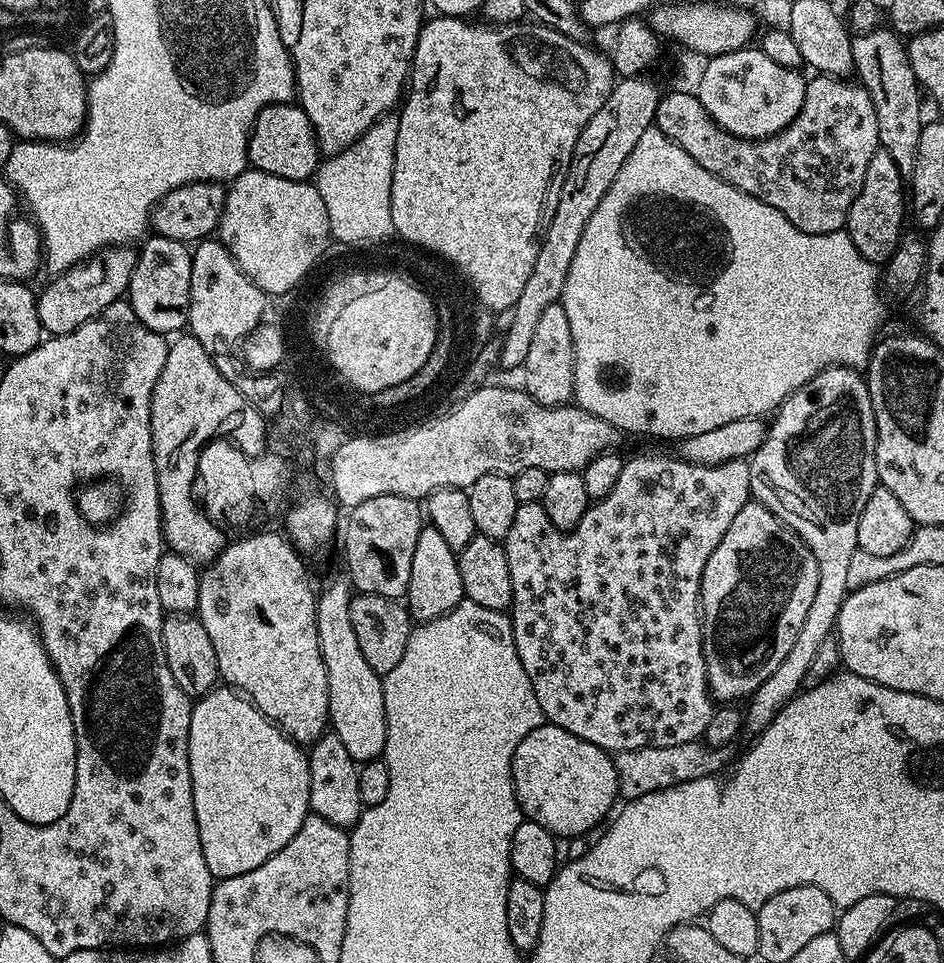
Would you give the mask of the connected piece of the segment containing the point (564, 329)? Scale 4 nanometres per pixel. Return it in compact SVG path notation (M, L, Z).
M563 303L546 306L538 324L534 326L534 339L530 341L530 350L526 353L523 391L542 408L558 408L567 405L573 399L574 390L574 342L570 334L570 322L566 318Z

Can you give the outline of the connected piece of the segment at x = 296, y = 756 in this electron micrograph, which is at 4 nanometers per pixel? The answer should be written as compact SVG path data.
M217 686L193 703L188 730L188 770L192 779L194 814L198 824L202 854L206 858L206 866L210 870L210 874L217 881L234 878L238 874L246 874L246 870L254 870L254 866L262 866L262 862L266 862L266 858L278 854L278 850L282 850L282 846L286 846L286 842L290 842L290 838L294 838L294 834L298 834L302 822L310 814L308 806L310 802L310 774L308 773L308 757L305 749L295 740L289 740L267 716L256 709L256 705L251 700L237 694L231 687Z

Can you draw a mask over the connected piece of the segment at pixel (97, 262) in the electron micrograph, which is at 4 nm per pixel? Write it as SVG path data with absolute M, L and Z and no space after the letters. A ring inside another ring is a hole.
M117 246L103 249L99 254L88 257L84 263L76 264L74 267L69 268L67 272L59 273L53 279L56 281L48 285L44 293L41 291L36 301L41 329L52 336L65 336L74 330L78 330L78 326L90 322L102 310L106 310L106 306L110 306L115 300L121 299L127 293L128 283L135 265L136 252L128 246Z

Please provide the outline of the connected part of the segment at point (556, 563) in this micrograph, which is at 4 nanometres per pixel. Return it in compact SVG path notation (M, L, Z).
M644 452L633 460L625 459L620 465L620 473L616 485L612 487L612 493L588 507L574 527L565 531L568 532L565 536L559 536L554 529L548 528L552 526L548 515L544 513L543 503L517 503L514 522L510 526L508 537L502 541L512 583L510 619L514 646L537 696L543 719L609 754L699 741L708 729L714 711L714 700L708 691L708 675L704 665L700 575L710 554L716 549L718 542L722 542L726 530L730 530L734 514L738 514L738 510L742 510L742 506L750 502L750 472L744 460L731 460L725 464L691 464L672 456Z

